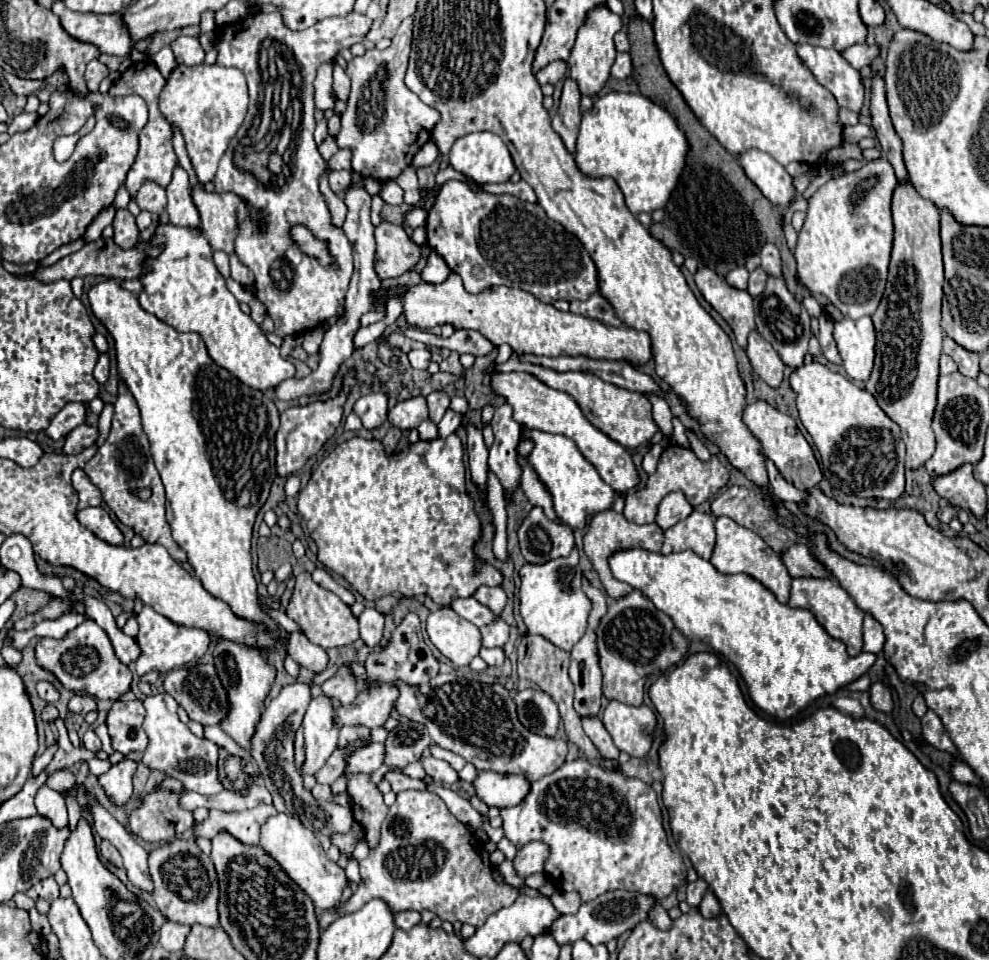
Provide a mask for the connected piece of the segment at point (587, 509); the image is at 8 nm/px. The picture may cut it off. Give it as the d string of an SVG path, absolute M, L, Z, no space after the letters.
M521 427L521 441L533 441L533 449L525 455L525 463L533 467L533 471L539 475L539 481L551 493L553 509L563 523L571 525L573 529L581 529L587 515L595 515L611 507L615 491L599 477L595 467L579 453L571 439L531 427Z

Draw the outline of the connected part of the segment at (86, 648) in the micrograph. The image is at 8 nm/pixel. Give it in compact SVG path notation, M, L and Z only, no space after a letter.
M87 619L81 625L77 625L63 639L43 637L35 647L35 659L37 665L53 673L65 689L83 691L95 699L113 699L113 701L117 701L123 693L129 691L131 671L115 657L107 633L93 619Z

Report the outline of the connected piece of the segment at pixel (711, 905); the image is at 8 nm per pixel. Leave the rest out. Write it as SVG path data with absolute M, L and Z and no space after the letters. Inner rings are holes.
M711 891L705 893L705 899L701 901L699 911L701 911L701 915L703 915L705 919L713 919L713 917L719 917L719 915L721 915L719 901L717 901L717 897L715 897Z

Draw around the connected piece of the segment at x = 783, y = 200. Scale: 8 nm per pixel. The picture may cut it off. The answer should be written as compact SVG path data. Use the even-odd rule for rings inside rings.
M749 149L739 155L739 165L771 203L789 205L795 195L793 179L785 171L785 167L777 163L771 155L759 149Z

